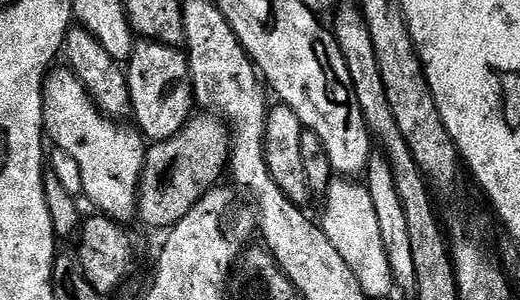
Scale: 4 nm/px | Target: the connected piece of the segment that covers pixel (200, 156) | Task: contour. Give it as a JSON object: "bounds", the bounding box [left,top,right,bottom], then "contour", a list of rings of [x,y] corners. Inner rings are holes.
{"bounds":[140,119,230,228],"contour":[[[189,119],[183,130],[168,140],[157,140],[144,156],[144,169],[140,172],[140,220],[152,228],[172,228],[198,201],[217,187],[220,174],[230,162],[230,132],[219,119]]]}

